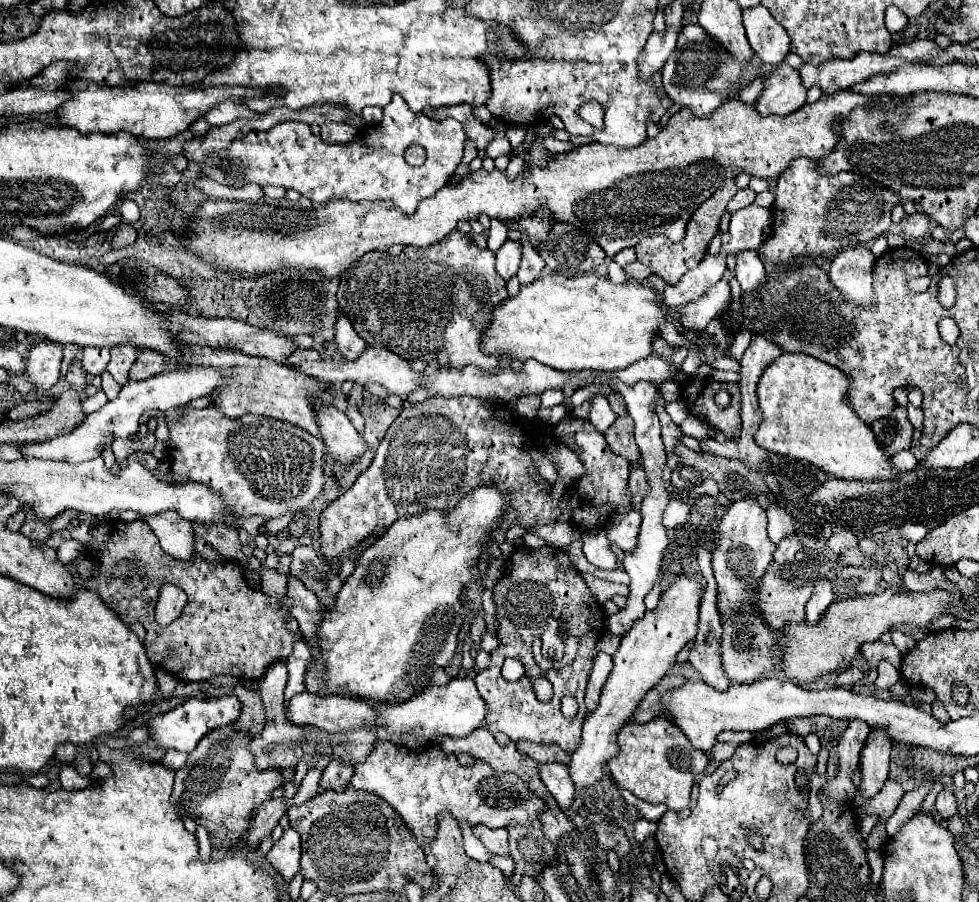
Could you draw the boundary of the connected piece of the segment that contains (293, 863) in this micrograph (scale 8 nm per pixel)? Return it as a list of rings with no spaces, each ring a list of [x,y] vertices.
[[[286,828],[282,838],[266,854],[266,860],[284,882],[290,882],[300,872],[300,834],[294,828]]]

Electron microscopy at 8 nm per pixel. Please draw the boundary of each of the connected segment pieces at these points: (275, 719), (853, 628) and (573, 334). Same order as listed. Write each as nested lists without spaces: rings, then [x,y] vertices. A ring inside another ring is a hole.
[[[274,662],[260,680],[260,694],[262,694],[262,704],[264,704],[264,712],[266,712],[266,724],[264,724],[262,732],[252,736],[252,740],[250,740],[250,748],[254,750],[254,758],[256,758],[256,768],[258,770],[280,768],[280,772],[284,772],[288,768],[294,770],[302,758],[302,750],[306,756],[310,756],[310,760],[306,762],[308,768],[324,770],[334,756],[338,756],[342,764],[350,764],[350,766],[358,766],[360,762],[364,762],[364,756],[368,756],[372,752],[372,746],[376,746],[376,742],[380,742],[376,728],[362,726],[356,730],[344,730],[344,732],[332,734],[332,732],[320,730],[316,726],[294,726],[292,722],[288,722],[288,718],[284,714],[286,680],[288,680],[286,662]]]
[[[888,588],[874,596],[834,600],[820,622],[788,622],[788,626],[778,632],[776,646],[782,650],[782,670],[796,684],[814,682],[814,678],[842,670],[850,666],[852,658],[858,654],[860,646],[856,646],[856,642],[876,642],[884,632],[890,630],[890,626],[896,624],[914,624],[924,628],[932,616],[944,614],[950,608],[950,596],[950,592],[914,594]]]
[[[590,274],[580,278],[566,278],[566,276],[544,276],[534,280],[532,284],[522,284],[516,296],[508,296],[500,306],[494,308],[494,318],[488,322],[486,330],[482,332],[482,354],[496,356],[496,358],[510,358],[510,360],[536,360],[556,370],[572,372],[572,370],[622,370],[630,364],[638,362],[652,354],[652,338],[658,334],[658,326],[662,322],[672,322],[678,330],[680,324],[680,310],[672,312],[662,306],[662,298],[642,282],[626,282],[614,284],[612,280]]]

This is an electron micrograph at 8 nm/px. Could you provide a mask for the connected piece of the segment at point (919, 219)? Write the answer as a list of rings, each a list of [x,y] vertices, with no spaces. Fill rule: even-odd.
[[[922,212],[910,214],[902,220],[902,234],[908,238],[924,238],[928,236],[928,230],[930,230],[930,218]]]

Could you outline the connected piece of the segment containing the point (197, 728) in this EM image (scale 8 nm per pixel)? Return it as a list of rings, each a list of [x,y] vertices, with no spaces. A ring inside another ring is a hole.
[[[222,696],[222,698],[210,698],[210,700],[208,698],[190,698],[184,704],[180,704],[178,708],[148,720],[148,726],[150,726],[148,744],[162,746],[166,750],[174,748],[174,750],[182,750],[182,752],[192,752],[204,734],[212,732],[214,728],[236,722],[240,716],[240,710],[242,710],[242,702],[236,696]]]

